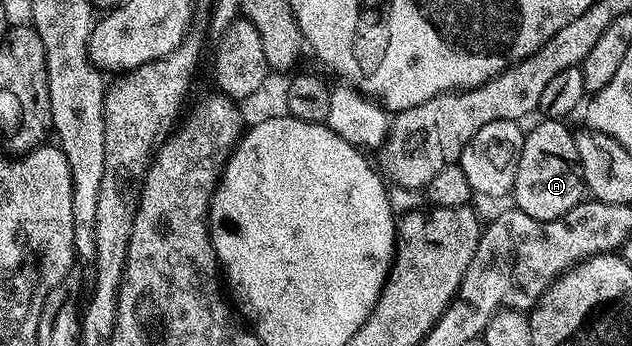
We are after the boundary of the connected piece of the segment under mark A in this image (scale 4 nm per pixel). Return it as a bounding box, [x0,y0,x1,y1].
[512,119,584,222]

